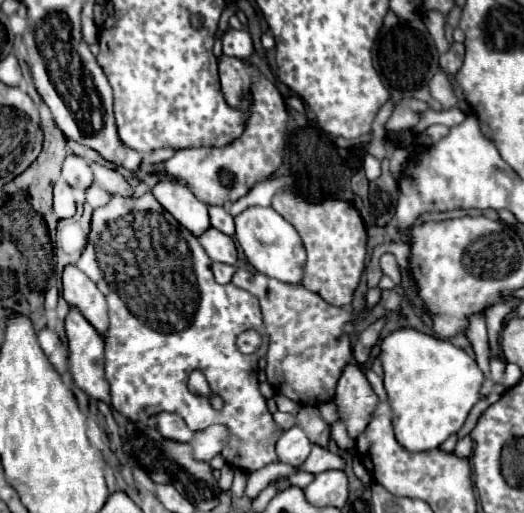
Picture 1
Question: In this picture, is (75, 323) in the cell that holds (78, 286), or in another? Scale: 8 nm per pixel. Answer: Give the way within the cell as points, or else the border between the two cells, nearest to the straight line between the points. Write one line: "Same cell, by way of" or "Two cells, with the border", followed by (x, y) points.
Two cells, with the border (71, 307), (77, 308), (87, 319), (87, 322), (97, 330), (99, 336), (104, 339)

